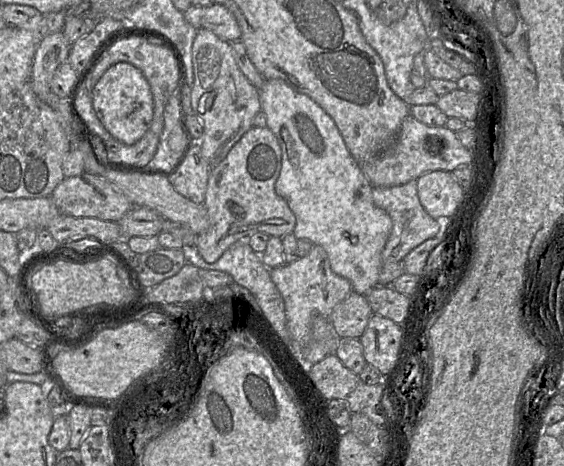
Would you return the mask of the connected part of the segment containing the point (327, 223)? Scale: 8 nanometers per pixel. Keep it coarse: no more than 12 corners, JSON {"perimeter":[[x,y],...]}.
{"perimeter":[[280,79],[259,89],[293,235],[366,295],[390,216],[333,119]]}

